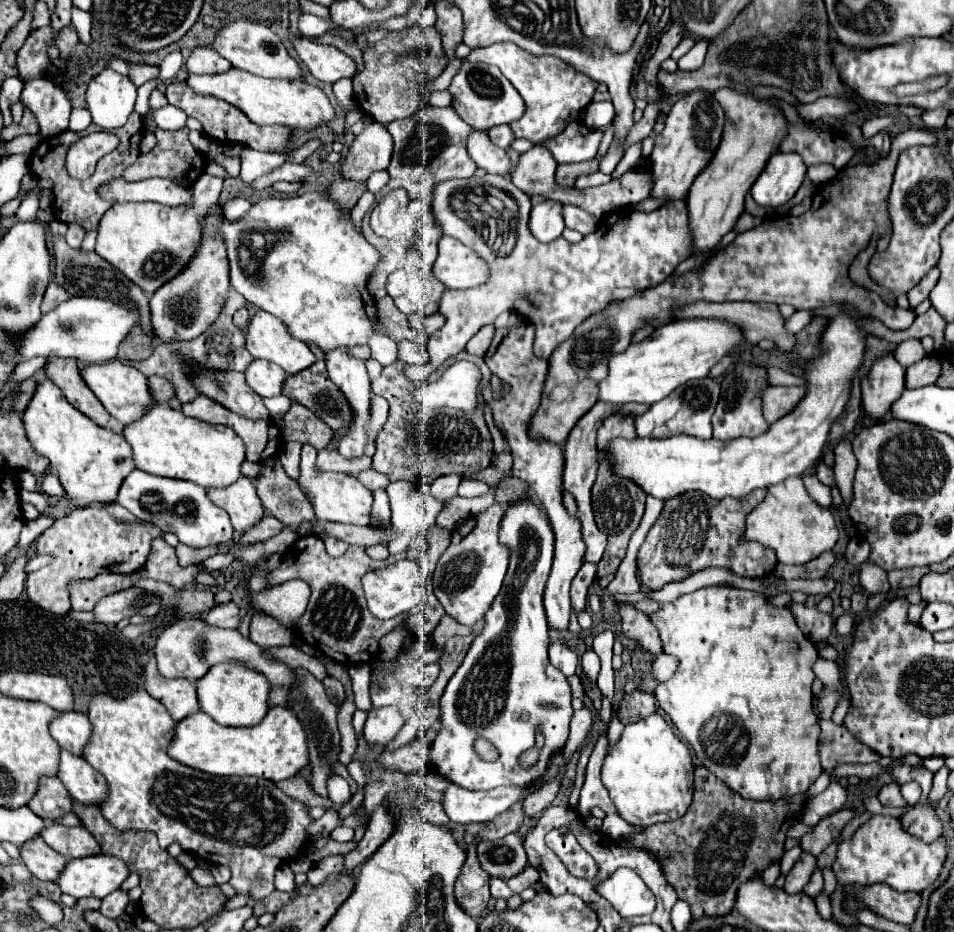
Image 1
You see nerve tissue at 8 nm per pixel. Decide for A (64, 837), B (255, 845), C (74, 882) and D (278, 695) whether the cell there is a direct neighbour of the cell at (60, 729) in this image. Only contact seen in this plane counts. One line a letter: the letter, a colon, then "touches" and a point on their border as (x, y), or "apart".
A: apart
B: touches (90, 733)
C: apart
D: apart

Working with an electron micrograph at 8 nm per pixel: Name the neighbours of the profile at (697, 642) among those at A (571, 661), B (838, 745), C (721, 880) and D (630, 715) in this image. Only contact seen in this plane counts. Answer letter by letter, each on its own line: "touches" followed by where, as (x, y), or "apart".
A: apart
B: touches (817, 745)
C: touches (734, 790)
D: touches (655, 699)

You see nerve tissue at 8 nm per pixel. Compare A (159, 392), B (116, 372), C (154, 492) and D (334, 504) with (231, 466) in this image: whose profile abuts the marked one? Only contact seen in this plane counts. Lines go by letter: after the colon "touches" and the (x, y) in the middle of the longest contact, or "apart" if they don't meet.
A: touches (160, 403)
B: touches (141, 415)
C: touches (170, 477)
D: apart

